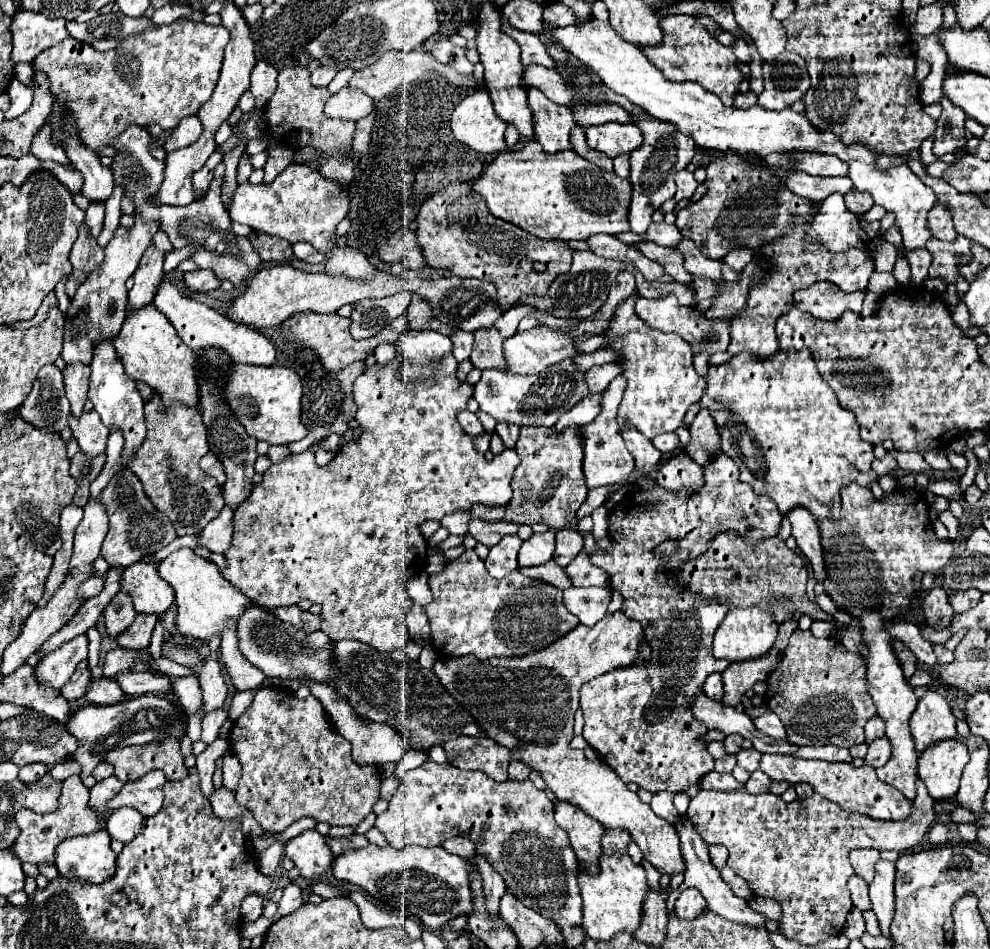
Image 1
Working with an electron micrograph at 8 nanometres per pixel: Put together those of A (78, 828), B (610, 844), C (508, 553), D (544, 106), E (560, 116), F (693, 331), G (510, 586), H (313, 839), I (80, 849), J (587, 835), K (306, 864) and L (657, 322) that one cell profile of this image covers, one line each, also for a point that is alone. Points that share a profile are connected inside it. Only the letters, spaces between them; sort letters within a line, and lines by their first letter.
A
B
C
D E
F L
G
H K
I
J

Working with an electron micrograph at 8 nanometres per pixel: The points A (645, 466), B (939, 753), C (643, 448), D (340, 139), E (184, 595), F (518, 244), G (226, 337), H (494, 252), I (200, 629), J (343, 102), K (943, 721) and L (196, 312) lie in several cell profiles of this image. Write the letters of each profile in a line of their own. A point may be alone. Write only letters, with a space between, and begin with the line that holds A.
A C
B
D
E I
F H
G L
J
K

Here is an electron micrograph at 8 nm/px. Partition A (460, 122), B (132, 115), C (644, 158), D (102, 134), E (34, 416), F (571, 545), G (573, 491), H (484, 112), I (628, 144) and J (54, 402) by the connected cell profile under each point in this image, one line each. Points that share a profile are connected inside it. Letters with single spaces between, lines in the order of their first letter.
A H
B D
C
E J
F
G
I

